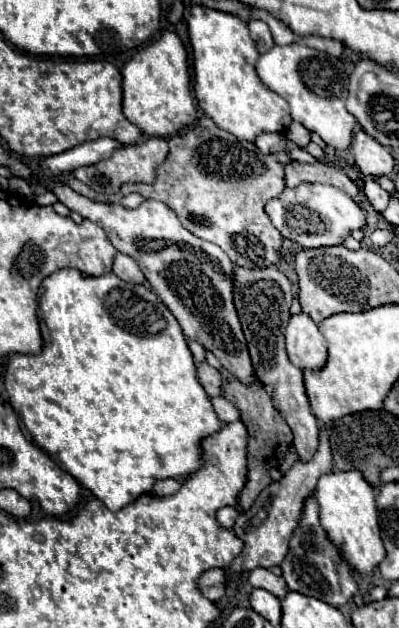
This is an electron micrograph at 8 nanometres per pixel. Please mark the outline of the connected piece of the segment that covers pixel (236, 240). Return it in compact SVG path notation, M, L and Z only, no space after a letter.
M203 117L187 133L169 139L169 155L159 167L153 185L125 185L115 195L97 193L77 179L71 179L69 187L87 199L103 203L119 203L127 193L141 193L145 199L163 201L173 209L185 229L219 245L233 265L269 267L279 261L283 237L269 223L263 207L285 189L285 165L281 161L291 161L287 151L263 155L253 143L239 141L227 131L221 131L209 117Z

